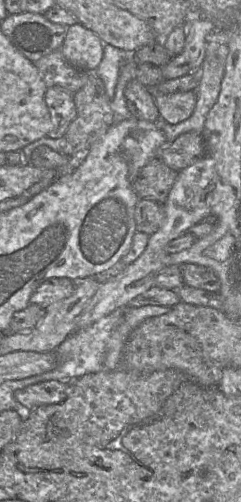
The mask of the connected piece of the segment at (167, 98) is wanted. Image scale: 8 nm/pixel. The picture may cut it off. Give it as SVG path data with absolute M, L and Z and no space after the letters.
M152 88L154 100L161 120L177 124L188 119L194 112L197 103L197 90L163 94Z

